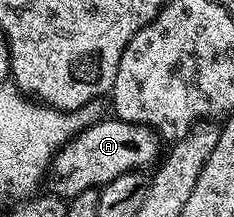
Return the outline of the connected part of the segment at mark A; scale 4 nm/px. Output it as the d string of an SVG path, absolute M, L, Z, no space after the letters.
M117 117L109 118L87 124L54 155L48 179L51 194L69 199L84 189L99 188L126 172L143 170L159 158L162 139L153 127Z

